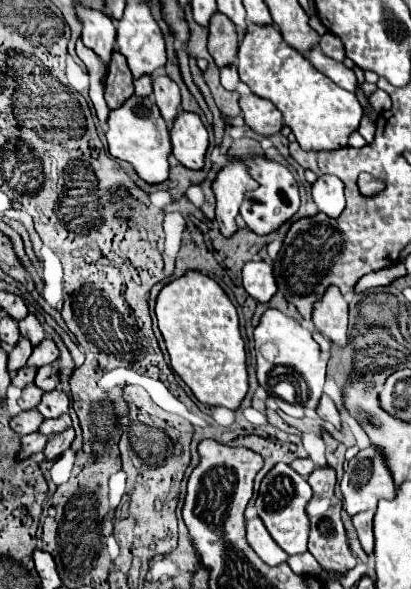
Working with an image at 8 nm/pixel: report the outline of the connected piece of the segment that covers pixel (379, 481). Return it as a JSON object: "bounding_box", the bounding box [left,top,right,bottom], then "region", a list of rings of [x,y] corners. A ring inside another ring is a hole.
{"bounding_box":[340,447,394,517],"region":[[[374,447],[360,451],[350,461],[350,467],[340,481],[340,489],[350,517],[368,509],[374,511],[378,499],[394,497],[394,481],[384,465],[384,459]]]}

